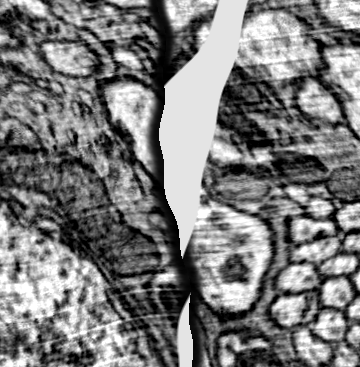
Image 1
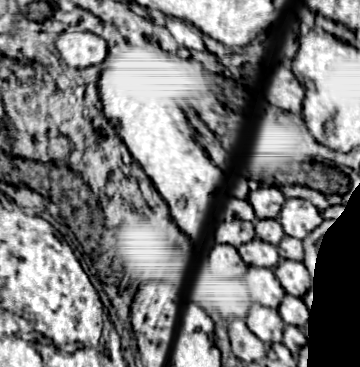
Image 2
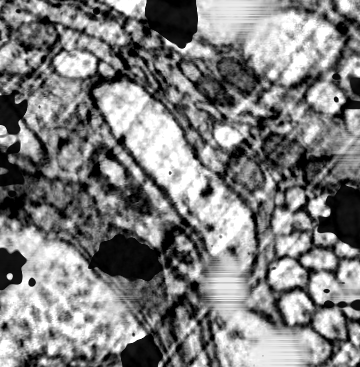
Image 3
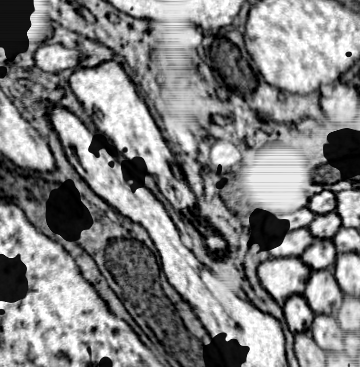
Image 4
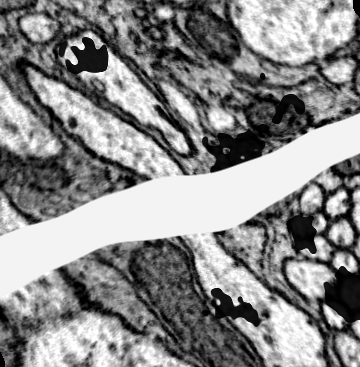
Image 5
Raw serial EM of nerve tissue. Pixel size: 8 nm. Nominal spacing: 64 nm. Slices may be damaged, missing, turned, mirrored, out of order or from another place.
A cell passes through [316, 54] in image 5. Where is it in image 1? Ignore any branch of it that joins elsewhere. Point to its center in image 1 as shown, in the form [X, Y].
[271, 46]

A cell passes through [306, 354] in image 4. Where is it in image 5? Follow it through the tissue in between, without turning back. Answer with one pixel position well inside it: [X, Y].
[355, 358]

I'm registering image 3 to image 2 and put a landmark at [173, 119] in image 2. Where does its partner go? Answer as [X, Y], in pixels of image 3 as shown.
[173, 132]

